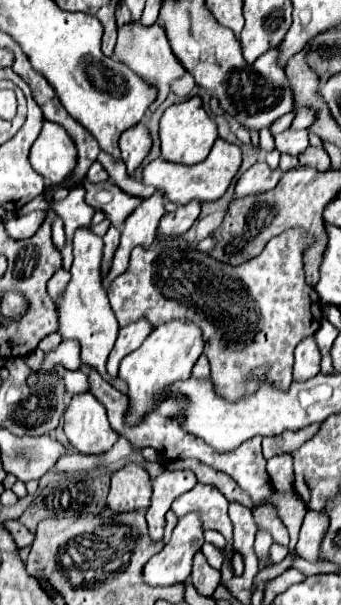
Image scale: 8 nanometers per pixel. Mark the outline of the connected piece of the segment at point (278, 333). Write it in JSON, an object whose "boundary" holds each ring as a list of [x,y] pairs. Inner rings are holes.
{"boundary":[[[289,229],[273,237],[257,257],[237,267],[209,259],[209,255],[199,253],[181,237],[161,237],[155,249],[147,251],[135,249],[135,253],[131,255],[129,269],[111,283],[107,291],[111,309],[119,321],[119,327],[125,327],[139,319],[147,319],[151,327],[177,319],[201,327],[205,341],[203,355],[207,355],[211,363],[213,389],[225,399],[239,401],[241,397],[255,393],[259,381],[249,379],[251,371],[265,365],[269,367],[267,379],[277,389],[287,391],[293,381],[293,349],[301,339],[315,335],[323,317],[317,291],[305,283],[303,275],[303,263],[301,263],[301,253],[305,247],[303,235],[305,233],[301,229]]]}

